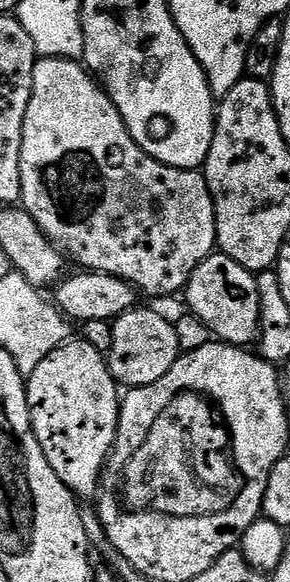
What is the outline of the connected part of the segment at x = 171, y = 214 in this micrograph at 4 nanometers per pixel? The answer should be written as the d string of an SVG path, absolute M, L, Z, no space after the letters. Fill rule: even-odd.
M74 59L35 60L32 95L22 128L20 187L21 208L38 221L43 235L69 260L71 257L83 270L119 277L150 297L181 294L192 271L218 244L214 200L205 176L197 169L177 169L149 157L132 139L105 89Z

